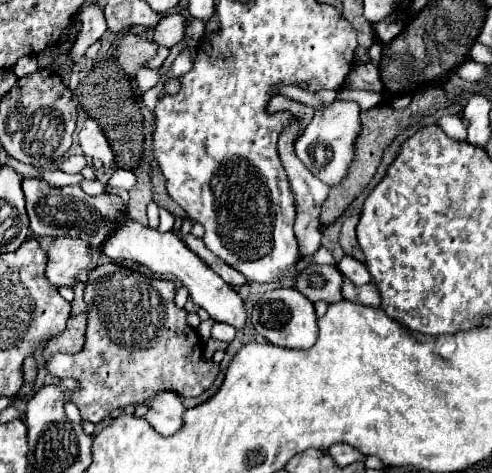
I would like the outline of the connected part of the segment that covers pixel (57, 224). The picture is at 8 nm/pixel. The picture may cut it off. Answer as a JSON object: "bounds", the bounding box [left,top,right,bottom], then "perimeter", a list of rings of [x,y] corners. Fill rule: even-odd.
{"bounds":[22,178,126,252],"perimeter":[[[26,178],[22,182],[22,190],[26,196],[30,230],[40,238],[44,236],[54,238],[54,236],[68,232],[70,238],[84,238],[90,250],[100,252],[100,242],[104,242],[102,238],[106,234],[112,234],[112,230],[116,230],[116,222],[120,222],[120,218],[126,216],[126,206],[120,194],[116,192],[104,192],[100,196],[90,196],[80,186],[54,188],[36,178]]]}

